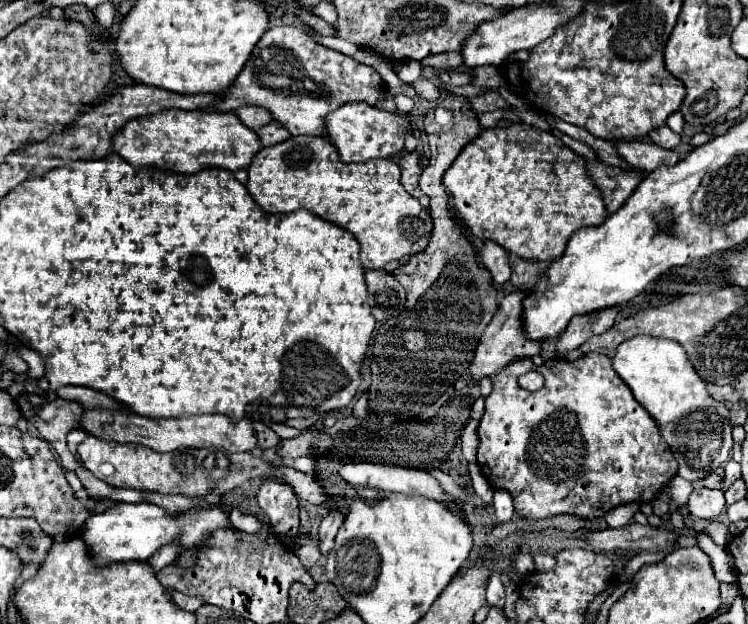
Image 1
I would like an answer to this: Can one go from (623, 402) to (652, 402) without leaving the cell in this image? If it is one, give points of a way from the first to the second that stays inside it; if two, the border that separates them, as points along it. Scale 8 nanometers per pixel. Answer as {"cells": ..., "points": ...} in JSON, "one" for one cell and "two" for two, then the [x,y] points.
{"cells":"two","points":[[612,361],[612,367],[616,371],[617,376],[628,385],[636,401],[656,420],[662,437],[667,441],[671,452],[678,462],[677,476]]}

